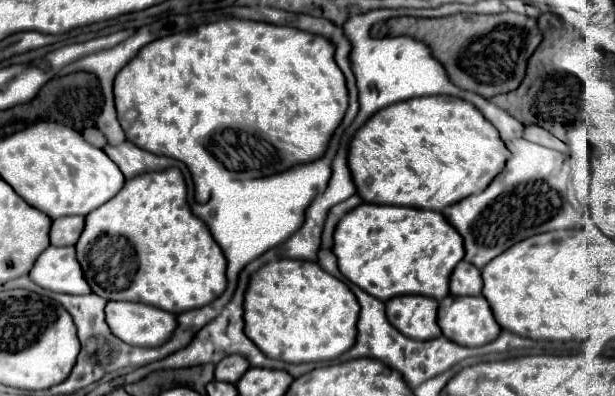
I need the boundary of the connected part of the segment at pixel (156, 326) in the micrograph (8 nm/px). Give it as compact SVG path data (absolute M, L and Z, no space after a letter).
M107 302L105 320L111 332L129 346L161 346L177 328L175 314L137 302Z

